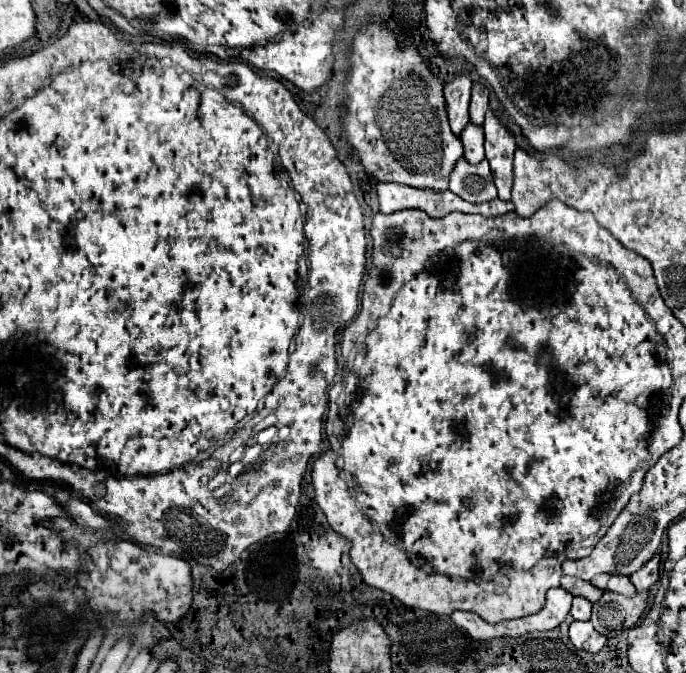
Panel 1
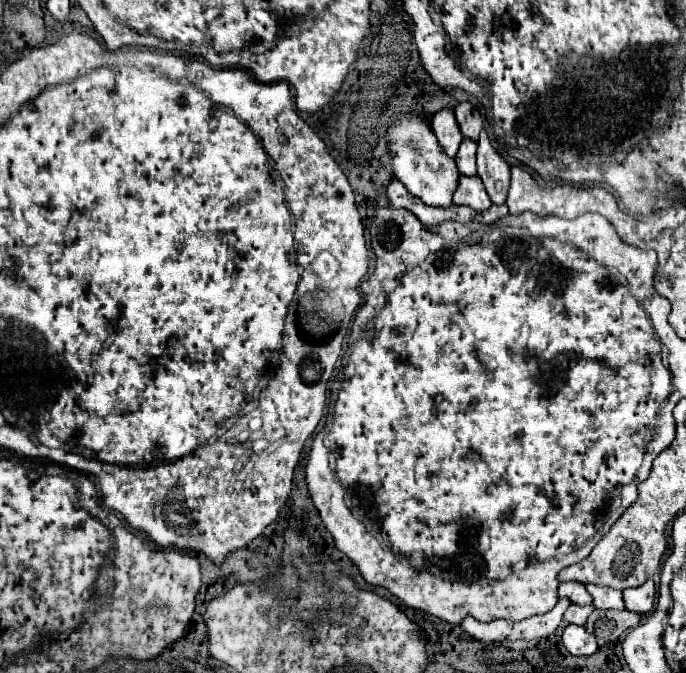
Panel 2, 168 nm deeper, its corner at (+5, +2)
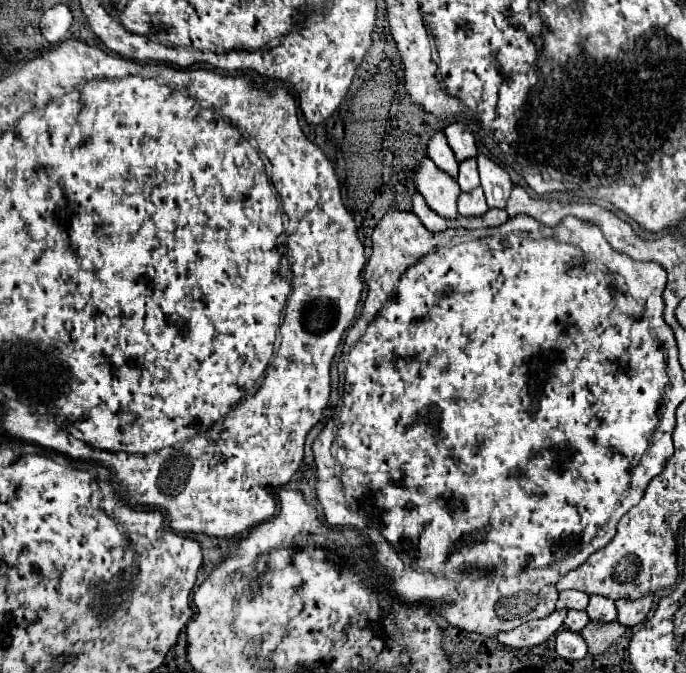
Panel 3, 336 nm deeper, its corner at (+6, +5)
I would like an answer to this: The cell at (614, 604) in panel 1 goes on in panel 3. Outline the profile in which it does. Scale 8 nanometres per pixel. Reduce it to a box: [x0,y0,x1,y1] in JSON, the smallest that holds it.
[580,620,628,654]

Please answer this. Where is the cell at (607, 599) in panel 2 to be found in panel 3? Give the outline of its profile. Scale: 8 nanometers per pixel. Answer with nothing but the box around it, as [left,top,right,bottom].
[586,594,618,622]

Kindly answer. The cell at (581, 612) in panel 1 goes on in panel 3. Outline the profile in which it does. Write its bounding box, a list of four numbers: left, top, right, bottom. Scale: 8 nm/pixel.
[564,610,590,632]

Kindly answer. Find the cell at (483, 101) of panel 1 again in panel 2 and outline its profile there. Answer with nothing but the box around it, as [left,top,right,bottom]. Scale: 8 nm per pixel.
[455,101,483,141]

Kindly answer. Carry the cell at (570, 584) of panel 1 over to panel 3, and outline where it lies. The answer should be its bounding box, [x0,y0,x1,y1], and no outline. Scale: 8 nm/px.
[556,590,588,610]

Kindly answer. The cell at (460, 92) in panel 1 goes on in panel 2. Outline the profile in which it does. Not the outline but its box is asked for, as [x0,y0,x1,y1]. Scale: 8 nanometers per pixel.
[431,109,463,159]

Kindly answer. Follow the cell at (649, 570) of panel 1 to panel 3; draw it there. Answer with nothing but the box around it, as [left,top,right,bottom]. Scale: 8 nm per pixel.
[616,594,652,628]

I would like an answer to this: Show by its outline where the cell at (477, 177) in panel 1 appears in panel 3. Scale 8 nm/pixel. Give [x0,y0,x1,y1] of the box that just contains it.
[458,188,488,216]

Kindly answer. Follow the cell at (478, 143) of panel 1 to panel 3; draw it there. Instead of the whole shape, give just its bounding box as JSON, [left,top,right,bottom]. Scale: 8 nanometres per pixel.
[458,158,480,190]

